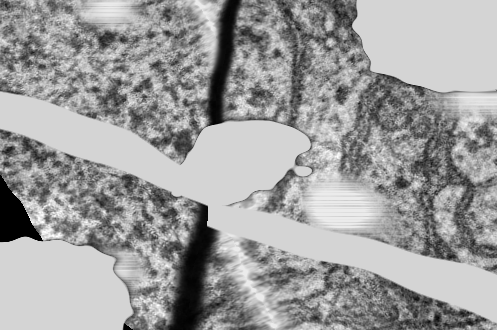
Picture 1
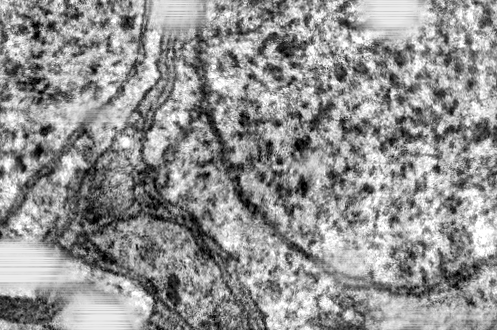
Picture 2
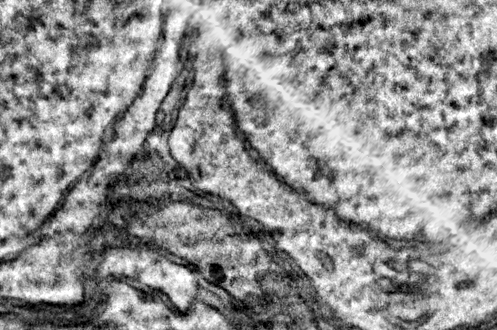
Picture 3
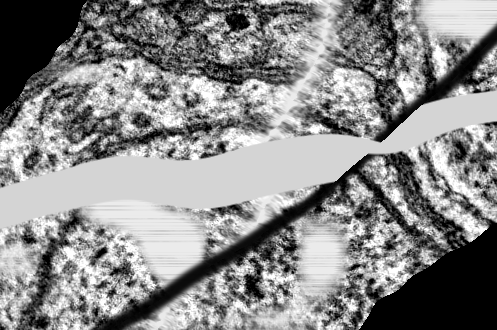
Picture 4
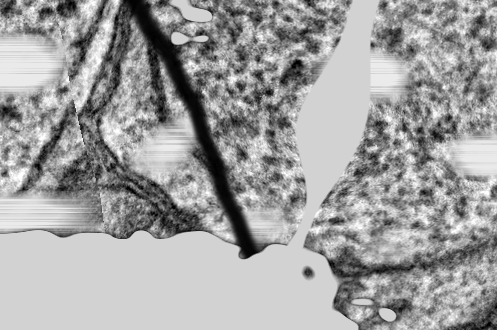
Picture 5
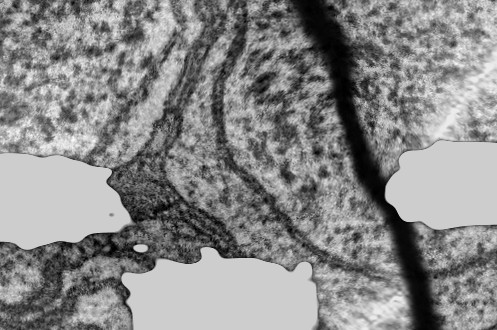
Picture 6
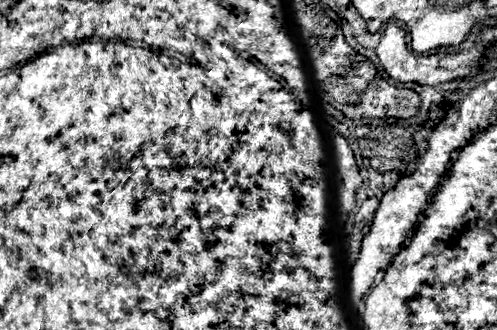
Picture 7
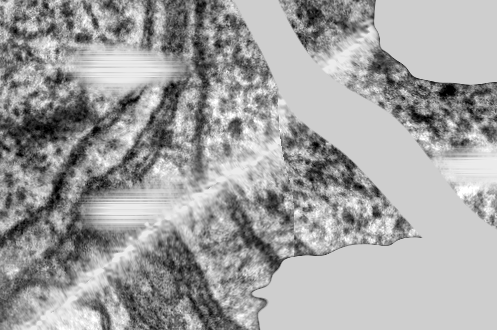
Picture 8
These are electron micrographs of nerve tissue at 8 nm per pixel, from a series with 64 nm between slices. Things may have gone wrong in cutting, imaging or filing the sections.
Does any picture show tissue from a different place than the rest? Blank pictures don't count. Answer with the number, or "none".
none

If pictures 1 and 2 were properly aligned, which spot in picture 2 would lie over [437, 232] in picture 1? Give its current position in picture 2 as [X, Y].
[113, 275]

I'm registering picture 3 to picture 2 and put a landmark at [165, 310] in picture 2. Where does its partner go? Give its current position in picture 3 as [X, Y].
[210, 287]

